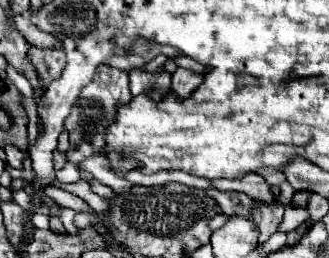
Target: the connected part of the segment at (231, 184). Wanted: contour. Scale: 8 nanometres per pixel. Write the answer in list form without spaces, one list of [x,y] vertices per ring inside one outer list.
[[[248,173],[242,179],[214,179],[212,181],[216,189],[220,191],[242,191],[246,195],[252,195],[256,199],[264,199],[264,179],[258,173]]]

